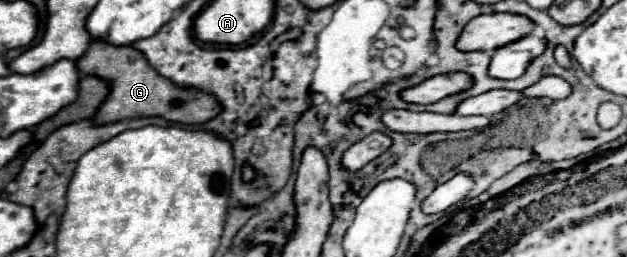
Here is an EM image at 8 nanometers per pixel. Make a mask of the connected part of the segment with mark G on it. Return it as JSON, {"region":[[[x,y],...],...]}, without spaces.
{"region":[[[91,42],[87,52],[77,60],[77,70],[81,74],[103,78],[109,84],[109,94],[93,118],[93,124],[99,126],[135,116],[161,116],[179,124],[203,124],[215,118],[221,110],[219,102],[215,102],[211,94],[179,88],[167,78],[157,78],[157,72],[149,66],[143,54],[133,50],[133,46],[107,46],[107,42]]]}

